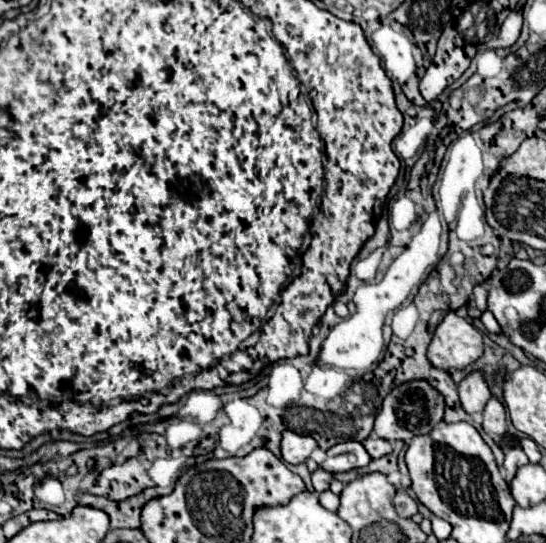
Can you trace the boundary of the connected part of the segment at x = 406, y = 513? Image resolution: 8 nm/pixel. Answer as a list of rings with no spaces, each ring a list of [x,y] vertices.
[[[397,491],[395,499],[393,499],[393,505],[395,505],[399,517],[409,519],[409,517],[413,517],[417,513],[417,501],[413,497],[409,497],[407,493],[403,493],[403,491]]]

